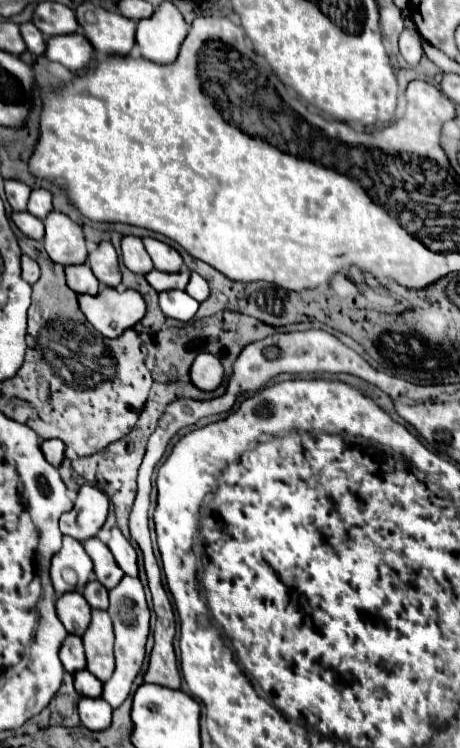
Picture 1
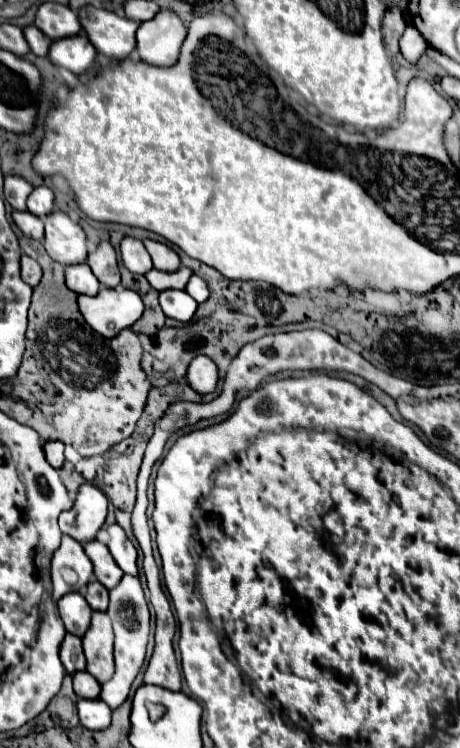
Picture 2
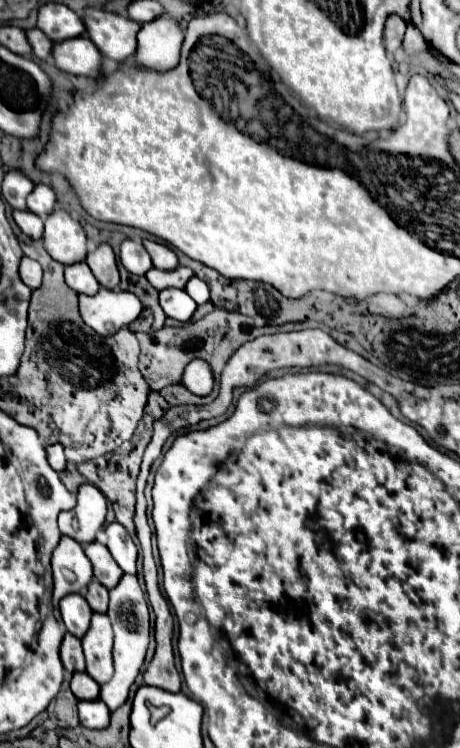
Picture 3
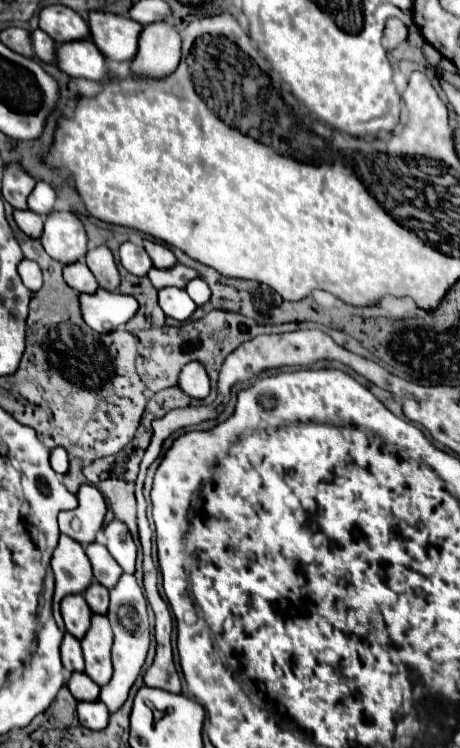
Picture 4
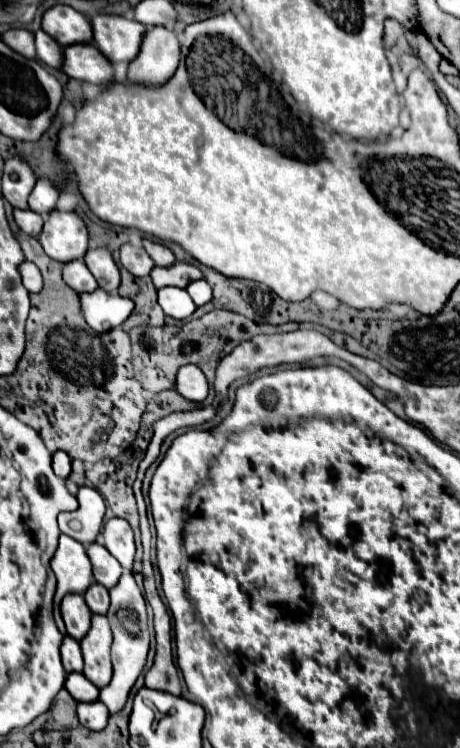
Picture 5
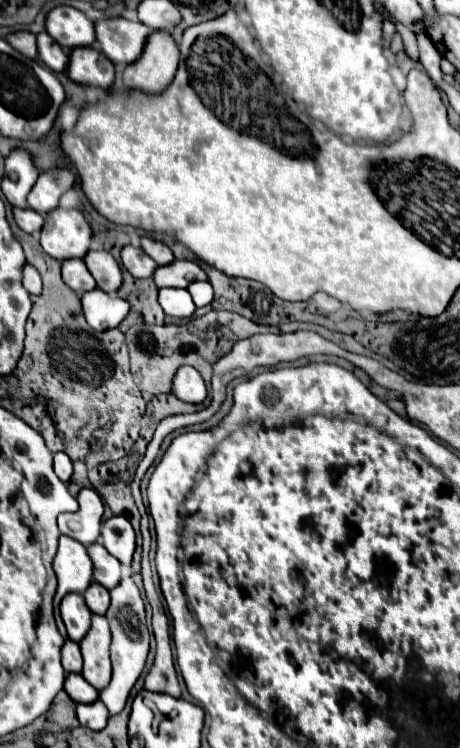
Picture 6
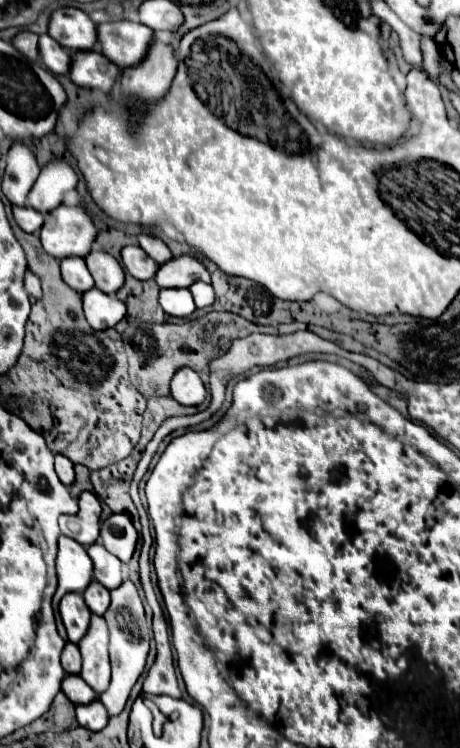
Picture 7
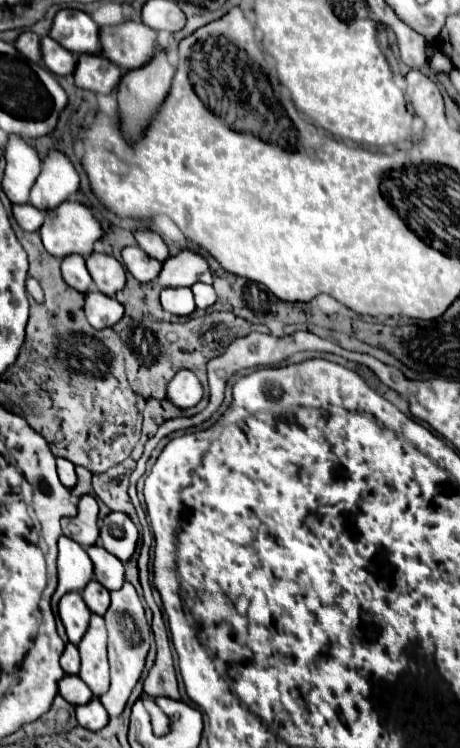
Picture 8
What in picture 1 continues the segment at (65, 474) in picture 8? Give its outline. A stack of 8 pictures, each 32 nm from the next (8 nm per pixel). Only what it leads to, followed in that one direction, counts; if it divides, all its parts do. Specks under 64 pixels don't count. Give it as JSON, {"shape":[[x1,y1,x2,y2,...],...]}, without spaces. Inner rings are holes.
{"shape":[[44,440,42,442,42,454,46,456,46,460,52,464,52,466,58,466,64,458,64,444,60,440]]}

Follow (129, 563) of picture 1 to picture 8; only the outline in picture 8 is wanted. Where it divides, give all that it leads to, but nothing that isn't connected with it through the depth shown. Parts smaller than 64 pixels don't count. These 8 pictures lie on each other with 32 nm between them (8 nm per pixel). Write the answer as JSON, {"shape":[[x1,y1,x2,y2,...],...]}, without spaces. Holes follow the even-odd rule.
{"shape":[[110,512,104,520,100,520,100,538,102,546,126,564,134,554,138,530,126,514]]}

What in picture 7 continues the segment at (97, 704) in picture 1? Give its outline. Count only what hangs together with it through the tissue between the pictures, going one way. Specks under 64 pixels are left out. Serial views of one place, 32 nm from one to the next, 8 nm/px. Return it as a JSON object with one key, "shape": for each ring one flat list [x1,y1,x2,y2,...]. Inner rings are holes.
{"shape":[[94,700,90,704,76,706,76,718,78,718,78,724,88,730,102,730,108,724,110,716,104,704,100,704,100,700]]}

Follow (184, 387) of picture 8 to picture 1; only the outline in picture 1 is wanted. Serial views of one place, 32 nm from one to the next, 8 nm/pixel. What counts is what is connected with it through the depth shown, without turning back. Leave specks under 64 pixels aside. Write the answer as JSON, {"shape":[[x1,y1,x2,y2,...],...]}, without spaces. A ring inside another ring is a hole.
{"shape":[[200,354,190,368,190,380,202,390,216,390,224,380,224,368,216,356]]}

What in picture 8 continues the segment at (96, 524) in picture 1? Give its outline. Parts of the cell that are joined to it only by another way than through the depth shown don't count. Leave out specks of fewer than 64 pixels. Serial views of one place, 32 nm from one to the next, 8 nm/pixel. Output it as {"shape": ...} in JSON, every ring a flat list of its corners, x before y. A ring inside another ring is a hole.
{"shape":[[84,494,78,502,78,514,72,518,62,518,64,536,76,540,82,546,92,546,98,540,98,502,94,496]]}

